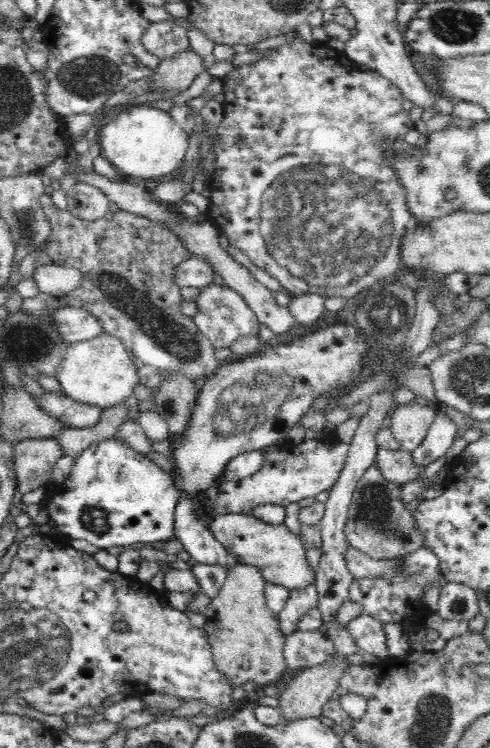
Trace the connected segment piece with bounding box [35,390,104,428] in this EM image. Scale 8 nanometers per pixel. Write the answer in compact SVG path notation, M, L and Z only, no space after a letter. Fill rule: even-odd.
M47 390L35 401L44 412L71 428L92 428L100 422L104 412L96 405L82 404L65 393Z

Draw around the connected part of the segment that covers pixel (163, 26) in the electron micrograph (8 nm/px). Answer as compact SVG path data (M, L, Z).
M172 21L151 22L142 35L141 41L150 54L160 59L191 48L186 29Z

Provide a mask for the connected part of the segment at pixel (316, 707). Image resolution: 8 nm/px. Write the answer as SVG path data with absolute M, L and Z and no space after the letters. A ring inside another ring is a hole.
M336 652L336 656L332 656L326 664L318 664L312 666L312 668L306 668L296 676L279 696L278 711L283 722L300 720L300 718L306 717L312 718L312 716L319 718L323 714L324 704L334 694L335 688L348 663L346 656L341 656L341 654Z

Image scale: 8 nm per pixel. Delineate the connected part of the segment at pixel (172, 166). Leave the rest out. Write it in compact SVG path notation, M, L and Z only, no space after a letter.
M136 106L122 110L116 118L99 130L101 155L120 172L122 177L137 176L148 180L163 180L175 176L184 162L190 134L167 111Z

